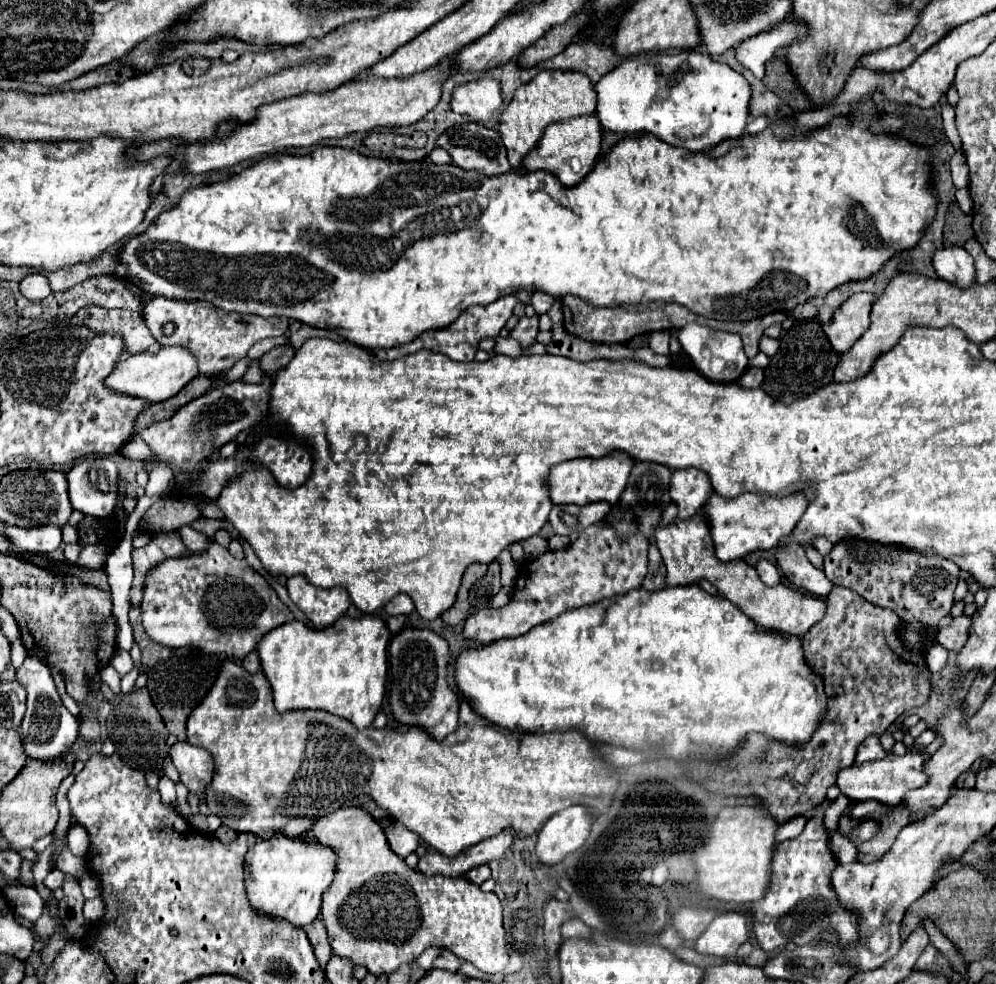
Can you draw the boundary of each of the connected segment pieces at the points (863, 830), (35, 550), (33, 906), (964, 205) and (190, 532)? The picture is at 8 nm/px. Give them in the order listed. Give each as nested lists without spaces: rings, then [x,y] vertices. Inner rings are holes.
[[[865,820],[865,822],[861,822],[861,824],[857,824],[857,826],[853,828],[849,840],[851,840],[853,844],[861,844],[861,842],[865,842],[865,840],[871,840],[877,832],[879,832],[879,824],[873,822],[873,820]]]
[[[5,526],[5,534],[9,542],[19,546],[21,550],[27,550],[33,556],[43,556],[47,552],[53,552],[59,548],[59,528],[13,528]]]
[[[11,886],[11,888],[5,888],[3,892],[5,892],[9,904],[13,906],[13,910],[19,916],[23,916],[23,918],[27,918],[31,922],[35,922],[41,916],[41,912],[43,912],[43,900],[39,898],[35,888]]]
[[[968,188],[957,190],[956,199],[959,207],[965,214],[973,213],[973,200]]]
[[[191,526],[179,528],[179,534],[191,552],[205,552],[205,544],[209,544],[209,538],[205,534],[193,530]]]

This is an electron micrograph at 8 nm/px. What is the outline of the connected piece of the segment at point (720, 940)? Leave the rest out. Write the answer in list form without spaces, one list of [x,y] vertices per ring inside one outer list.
[[[725,912],[717,916],[695,942],[695,950],[703,956],[735,954],[749,938],[749,920],[741,912]]]

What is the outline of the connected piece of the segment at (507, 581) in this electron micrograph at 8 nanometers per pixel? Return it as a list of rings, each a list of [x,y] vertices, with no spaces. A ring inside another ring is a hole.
[[[507,548],[499,556],[499,564],[501,564],[501,584],[503,586],[513,586],[515,578],[517,578],[517,568],[515,568],[513,558],[511,558]]]

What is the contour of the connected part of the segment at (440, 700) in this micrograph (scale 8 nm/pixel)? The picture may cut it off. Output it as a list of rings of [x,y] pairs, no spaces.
[[[403,628],[397,632],[387,648],[389,680],[387,680],[387,702],[395,722],[405,726],[423,728],[429,738],[445,740],[457,730],[459,700],[455,690],[447,682],[449,670],[449,648],[447,642],[433,630]]]

